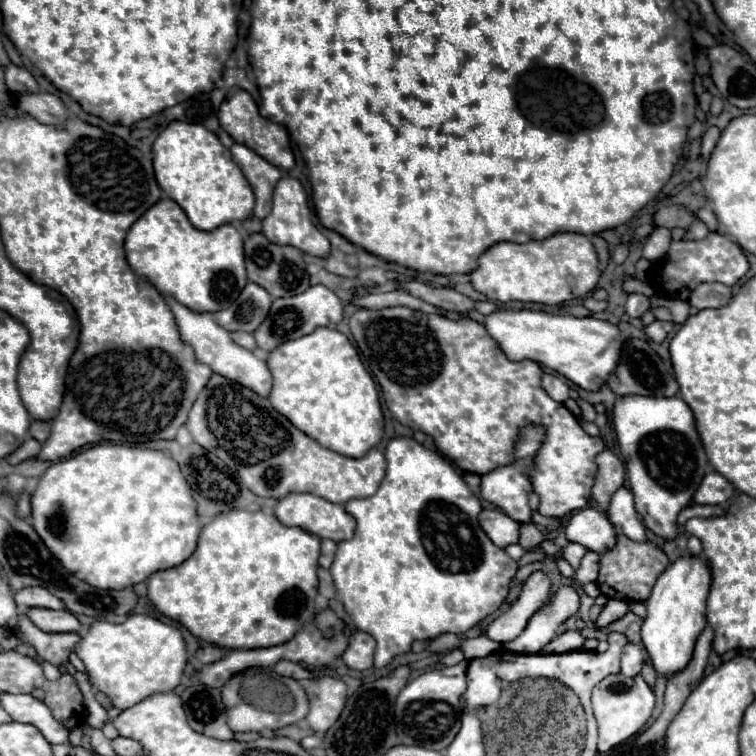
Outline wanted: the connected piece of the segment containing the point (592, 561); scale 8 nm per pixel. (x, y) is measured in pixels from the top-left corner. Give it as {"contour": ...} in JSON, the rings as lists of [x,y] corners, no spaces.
{"contour":[[[587,552],[579,564],[579,570],[575,570],[575,576],[571,578],[573,584],[583,586],[587,582],[595,582],[597,572],[599,572],[599,554],[597,552]]]}

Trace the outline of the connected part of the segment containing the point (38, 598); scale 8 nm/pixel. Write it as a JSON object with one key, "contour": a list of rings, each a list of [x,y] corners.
{"contour":[[[23,588],[15,594],[15,602],[21,610],[37,606],[37,608],[51,608],[51,610],[63,610],[63,602],[55,598],[49,590],[43,588]]]}

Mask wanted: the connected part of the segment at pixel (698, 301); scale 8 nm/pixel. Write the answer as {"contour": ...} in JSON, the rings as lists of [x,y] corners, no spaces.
{"contour":[[[699,284],[691,298],[689,304],[703,310],[703,308],[719,308],[719,306],[727,306],[729,300],[733,296],[733,290],[729,286],[723,284]]]}

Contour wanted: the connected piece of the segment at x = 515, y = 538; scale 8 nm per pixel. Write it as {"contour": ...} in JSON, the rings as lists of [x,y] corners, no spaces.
{"contour":[[[481,510],[479,526],[483,526],[483,532],[499,548],[519,542],[519,524],[505,516],[501,510]]]}

